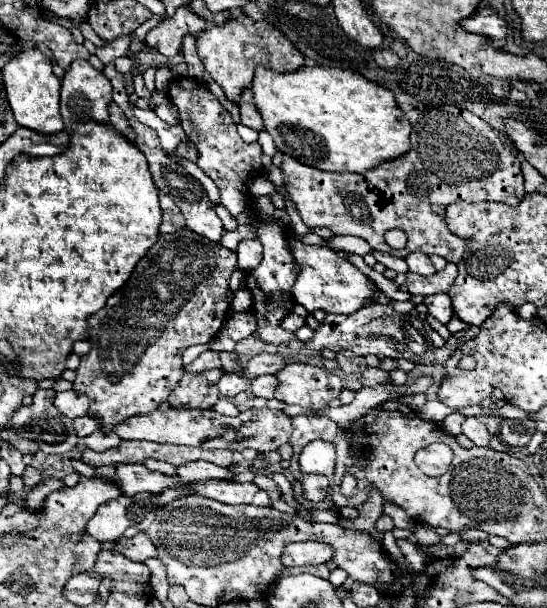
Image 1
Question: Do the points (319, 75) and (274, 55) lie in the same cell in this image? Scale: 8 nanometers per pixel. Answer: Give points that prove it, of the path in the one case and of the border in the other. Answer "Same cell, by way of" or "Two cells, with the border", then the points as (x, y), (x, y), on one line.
Two cells, with the border (251, 88), (255, 76), (255, 69), (258, 66), (265, 66), (266, 68), (275, 70), (276, 72), (282, 74), (292, 73), (306, 66)

